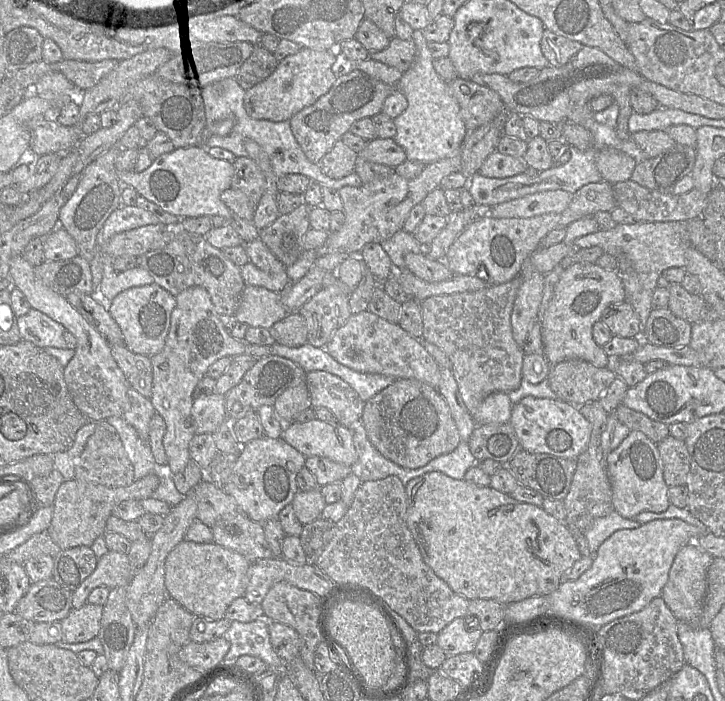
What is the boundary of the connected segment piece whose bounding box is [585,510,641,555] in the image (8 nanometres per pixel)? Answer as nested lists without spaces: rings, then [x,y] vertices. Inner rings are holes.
[[[615,510],[607,516],[595,519],[585,532],[591,555],[617,530],[638,528],[640,525],[635,519],[624,518]]]

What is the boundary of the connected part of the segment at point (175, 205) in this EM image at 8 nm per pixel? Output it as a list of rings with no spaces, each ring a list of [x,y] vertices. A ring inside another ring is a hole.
[[[205,146],[175,148],[174,151],[158,156],[152,164],[140,173],[117,171],[117,177],[124,186],[131,186],[139,195],[155,203],[164,211],[181,218],[201,216],[222,216],[240,236],[243,243],[259,237],[253,221],[247,221],[233,213],[221,200],[221,193],[231,187],[234,174],[233,164],[227,160],[211,157]]]

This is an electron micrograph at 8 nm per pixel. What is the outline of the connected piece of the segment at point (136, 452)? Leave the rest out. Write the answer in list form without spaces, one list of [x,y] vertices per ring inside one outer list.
[[[111,416],[105,421],[116,430],[133,466],[134,479],[139,480],[147,475],[156,474],[159,466],[153,458],[148,441],[143,440],[133,426],[120,418]]]

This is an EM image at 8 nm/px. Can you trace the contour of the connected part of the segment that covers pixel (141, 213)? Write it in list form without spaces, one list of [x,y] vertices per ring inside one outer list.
[[[121,206],[113,211],[105,221],[98,235],[99,248],[100,250],[103,249],[103,245],[117,233],[158,223],[160,221],[155,215],[142,208],[137,206]]]

